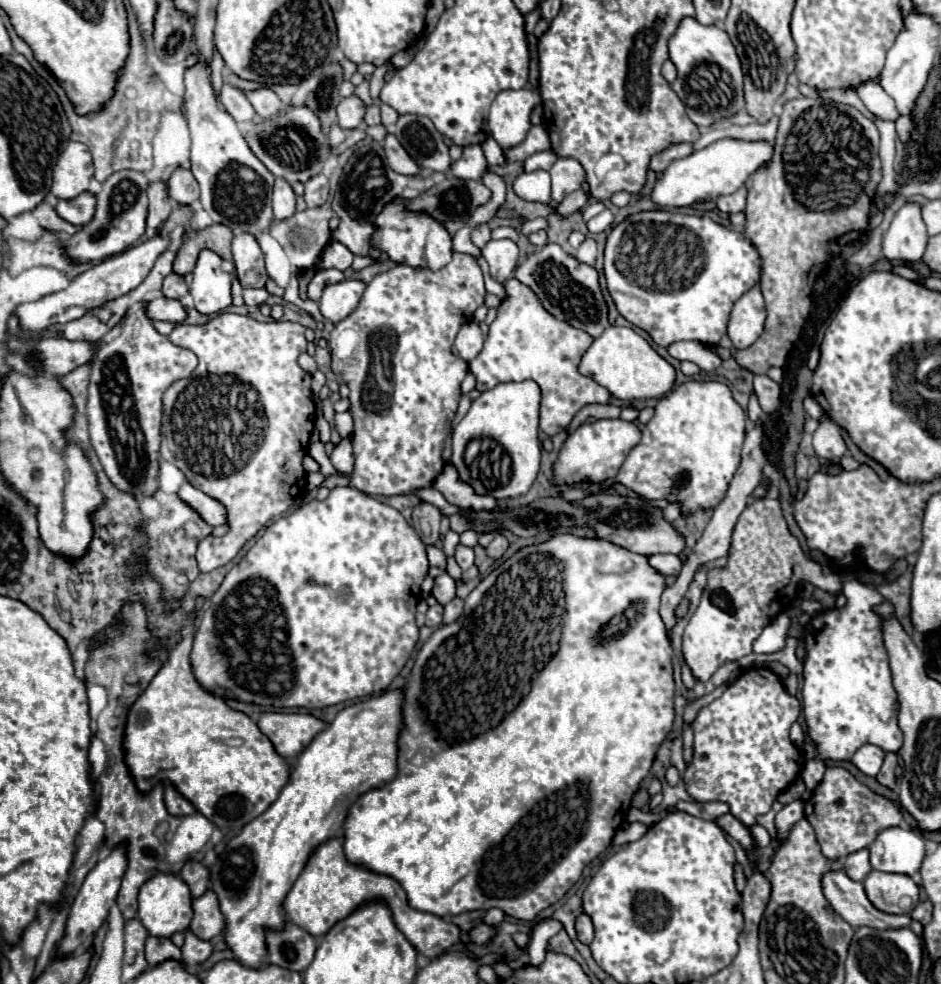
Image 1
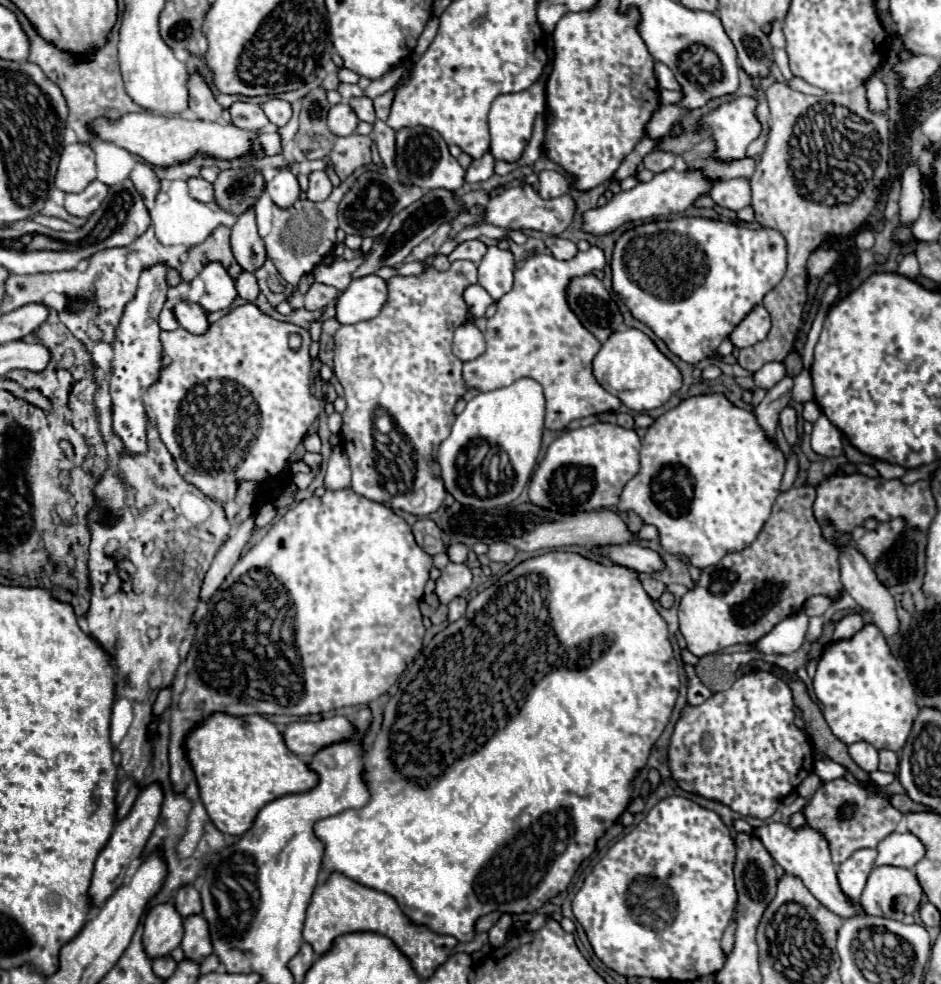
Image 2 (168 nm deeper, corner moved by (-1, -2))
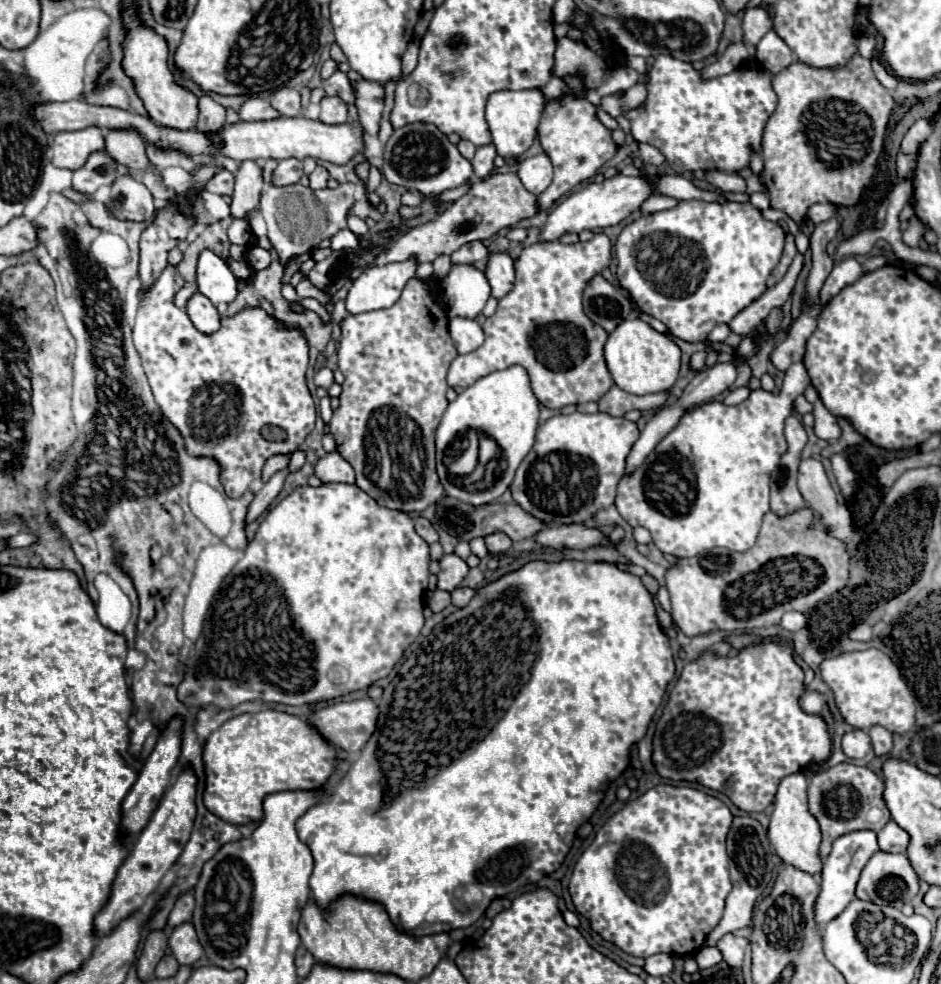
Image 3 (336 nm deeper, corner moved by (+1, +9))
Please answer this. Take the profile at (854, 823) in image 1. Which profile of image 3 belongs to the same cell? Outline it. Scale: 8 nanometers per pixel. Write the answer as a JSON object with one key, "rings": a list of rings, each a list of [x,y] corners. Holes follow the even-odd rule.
{"rings":[[[838,764],[832,768],[826,768],[822,772],[816,772],[810,778],[808,784],[808,810],[818,820],[822,830],[822,844],[820,844],[820,858],[826,858],[830,854],[832,842],[838,836],[844,836],[854,830],[874,830],[878,832],[890,818],[890,812],[882,800],[882,778],[876,776],[866,766],[856,764]],[[872,812],[878,814],[878,818],[872,820]]]}

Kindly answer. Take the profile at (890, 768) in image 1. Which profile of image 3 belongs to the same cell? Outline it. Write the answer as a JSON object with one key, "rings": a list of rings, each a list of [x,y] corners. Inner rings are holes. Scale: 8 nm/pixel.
{"rings":[[[876,724],[876,726],[872,726],[868,730],[868,736],[870,736],[870,740],[874,744],[874,752],[878,756],[888,756],[890,754],[890,750],[892,750],[892,734],[886,728]]]}

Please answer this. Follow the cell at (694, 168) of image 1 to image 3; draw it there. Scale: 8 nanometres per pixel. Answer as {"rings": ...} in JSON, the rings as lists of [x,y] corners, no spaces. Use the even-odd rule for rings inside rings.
{"rings":[[[618,174],[614,178],[606,178],[602,184],[596,184],[596,182],[586,184],[578,192],[572,192],[564,202],[560,202],[548,214],[548,220],[538,234],[538,242],[554,242],[568,232],[580,234],[582,230],[616,226],[618,222],[628,218],[632,212],[636,212],[650,194],[652,194],[652,190],[650,190],[650,182],[646,178],[630,178],[630,176],[622,176],[622,174]]]}

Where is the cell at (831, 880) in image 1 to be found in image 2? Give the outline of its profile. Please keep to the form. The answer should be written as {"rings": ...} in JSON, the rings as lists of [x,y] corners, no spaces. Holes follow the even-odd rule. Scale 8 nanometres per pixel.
{"rings":[[[772,823],[772,825],[764,825],[764,827],[756,829],[756,837],[764,843],[764,847],[770,851],[774,861],[780,863],[784,867],[784,871],[788,871],[790,875],[800,877],[804,881],[804,885],[810,889],[810,893],[832,913],[836,913],[844,919],[848,919],[852,915],[864,915],[864,909],[860,907],[860,903],[854,903],[852,899],[848,899],[848,895],[844,895],[844,891],[840,891],[838,865],[832,863],[828,843],[818,831],[814,831],[812,827],[806,827],[802,831],[792,831],[788,825]]]}

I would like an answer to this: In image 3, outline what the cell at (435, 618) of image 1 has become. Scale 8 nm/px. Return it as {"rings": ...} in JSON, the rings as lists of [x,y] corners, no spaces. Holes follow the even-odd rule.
{"rings":[[[434,590],[434,596],[428,606],[432,608],[432,612],[442,612],[446,606],[450,606],[450,594],[446,590]]]}

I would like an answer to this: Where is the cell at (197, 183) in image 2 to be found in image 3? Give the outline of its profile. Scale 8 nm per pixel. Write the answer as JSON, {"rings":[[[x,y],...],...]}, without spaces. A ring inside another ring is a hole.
{"rings":[[[222,170],[206,184],[206,190],[212,192],[212,194],[220,194],[220,196],[232,196],[232,192],[234,192],[234,176],[228,170]]]}

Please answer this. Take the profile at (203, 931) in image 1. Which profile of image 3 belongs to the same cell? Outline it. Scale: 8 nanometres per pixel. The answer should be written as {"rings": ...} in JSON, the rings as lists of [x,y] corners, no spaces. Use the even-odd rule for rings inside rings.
{"rings":[[[180,924],[178,928],[170,930],[168,934],[168,946],[178,960],[178,964],[194,964],[202,956],[202,946],[198,942],[196,930],[192,924]]]}

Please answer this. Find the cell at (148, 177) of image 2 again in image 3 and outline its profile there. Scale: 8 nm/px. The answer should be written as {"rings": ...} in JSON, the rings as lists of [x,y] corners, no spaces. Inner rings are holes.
{"rings":[[[134,128],[106,130],[106,152],[122,166],[128,166],[132,172],[146,170],[150,160],[146,156],[146,142],[142,134]]]}

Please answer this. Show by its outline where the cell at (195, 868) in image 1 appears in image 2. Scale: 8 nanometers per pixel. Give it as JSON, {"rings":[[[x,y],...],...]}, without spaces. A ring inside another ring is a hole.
{"rings":[[[180,887],[174,905],[182,917],[188,917],[192,913],[202,913],[202,903],[200,903],[200,893],[196,887]]]}

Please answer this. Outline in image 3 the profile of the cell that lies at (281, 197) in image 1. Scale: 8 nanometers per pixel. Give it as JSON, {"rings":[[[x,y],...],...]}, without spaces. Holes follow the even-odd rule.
{"rings":[[[286,158],[286,160],[278,160],[278,166],[272,174],[272,184],[274,186],[288,186],[288,184],[296,184],[302,178],[302,162],[296,158]]]}

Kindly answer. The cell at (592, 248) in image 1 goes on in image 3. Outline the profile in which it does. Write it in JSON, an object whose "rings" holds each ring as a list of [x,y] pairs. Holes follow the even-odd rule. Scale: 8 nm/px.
{"rings":[[[604,232],[596,234],[590,242],[546,242],[524,248],[514,262],[516,282],[512,292],[498,300],[496,314],[482,324],[486,342],[452,362],[448,384],[466,388],[494,370],[520,364],[530,376],[532,392],[548,408],[560,410],[566,404],[596,402],[604,396],[614,384],[604,360],[608,334],[584,314],[582,292],[608,264],[610,238]],[[550,322],[568,322],[574,326],[544,326]]]}

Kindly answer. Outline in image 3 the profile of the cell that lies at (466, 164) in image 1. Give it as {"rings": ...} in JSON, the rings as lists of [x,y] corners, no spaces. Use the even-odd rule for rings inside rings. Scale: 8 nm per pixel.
{"rings":[[[494,144],[480,146],[480,148],[476,150],[476,156],[472,158],[474,174],[476,174],[478,178],[488,178],[490,172],[494,170],[494,158],[496,158],[496,148],[494,148]]]}

